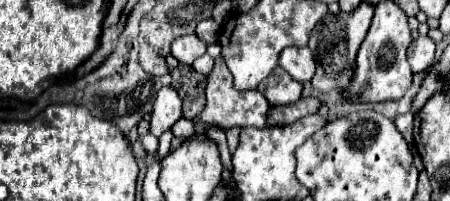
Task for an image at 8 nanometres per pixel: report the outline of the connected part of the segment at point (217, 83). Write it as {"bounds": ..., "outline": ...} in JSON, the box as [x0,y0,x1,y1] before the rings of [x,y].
{"bounds":[194,56,270,132],"outline":[[[218,56],[214,60],[214,70],[208,76],[208,84],[206,84],[206,108],[202,110],[202,114],[194,120],[196,126],[204,126],[204,128],[222,128],[224,132],[230,128],[244,128],[244,126],[254,126],[254,128],[264,128],[266,126],[266,114],[270,110],[268,100],[264,100],[264,96],[260,96],[258,90],[254,92],[236,92],[234,84],[232,84],[232,74],[228,72],[224,58]]]}

